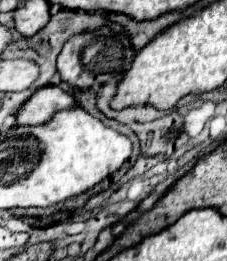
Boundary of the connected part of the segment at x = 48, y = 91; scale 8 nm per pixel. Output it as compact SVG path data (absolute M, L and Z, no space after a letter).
M59 86L39 88L17 112L17 122L21 126L41 126L47 124L57 112L75 108L75 96Z

